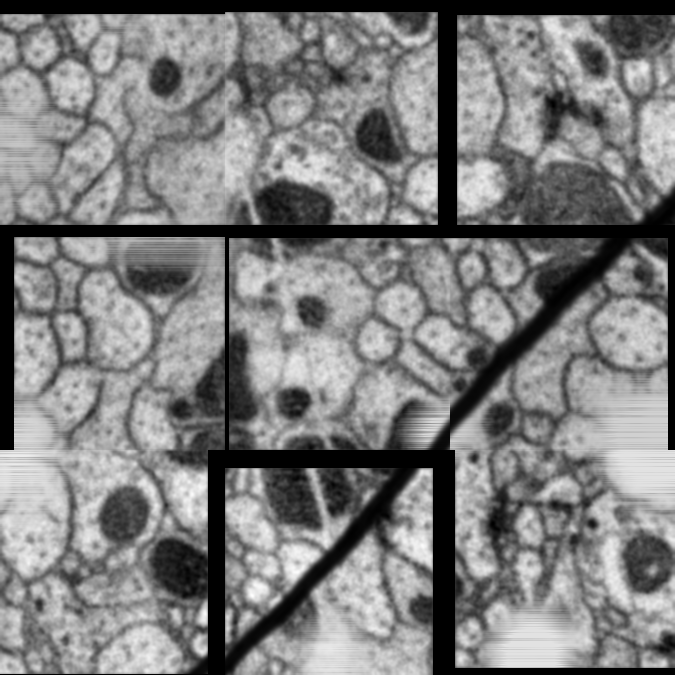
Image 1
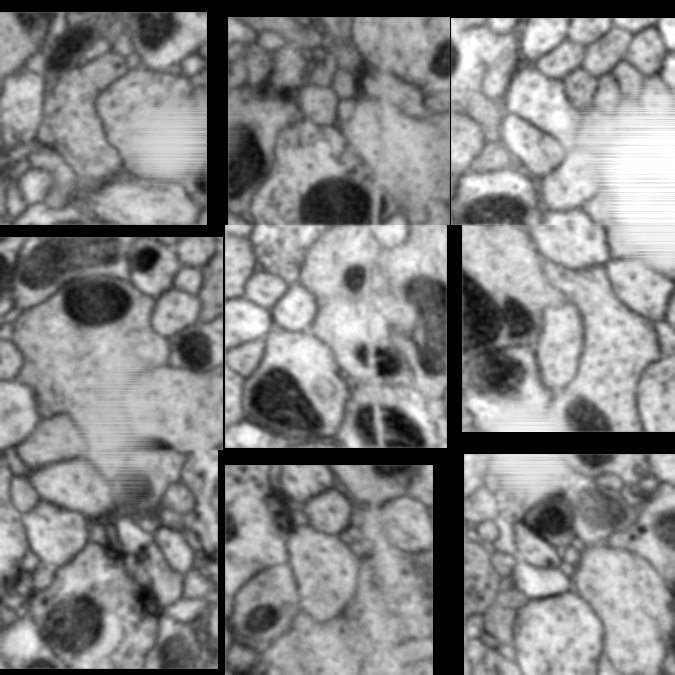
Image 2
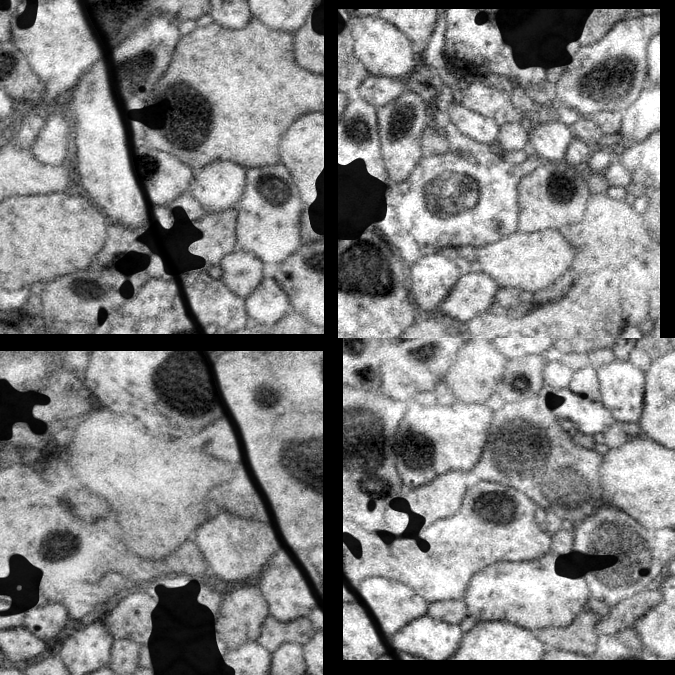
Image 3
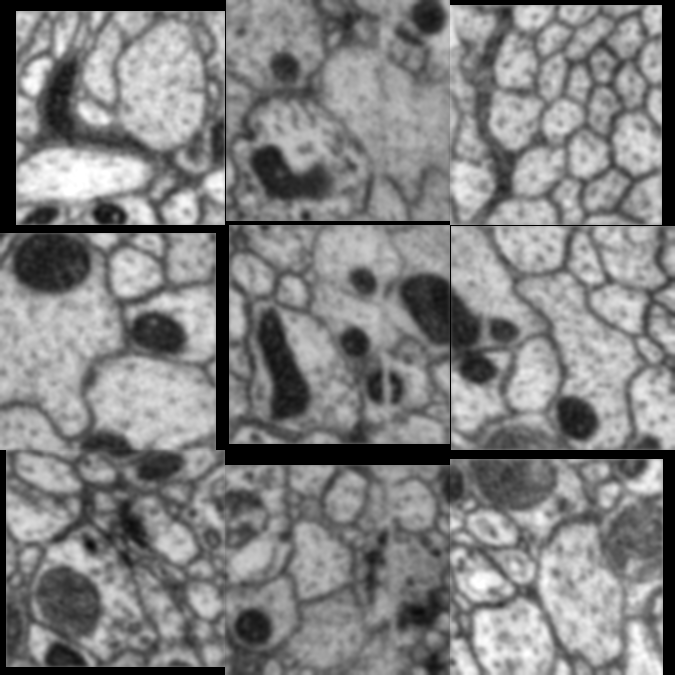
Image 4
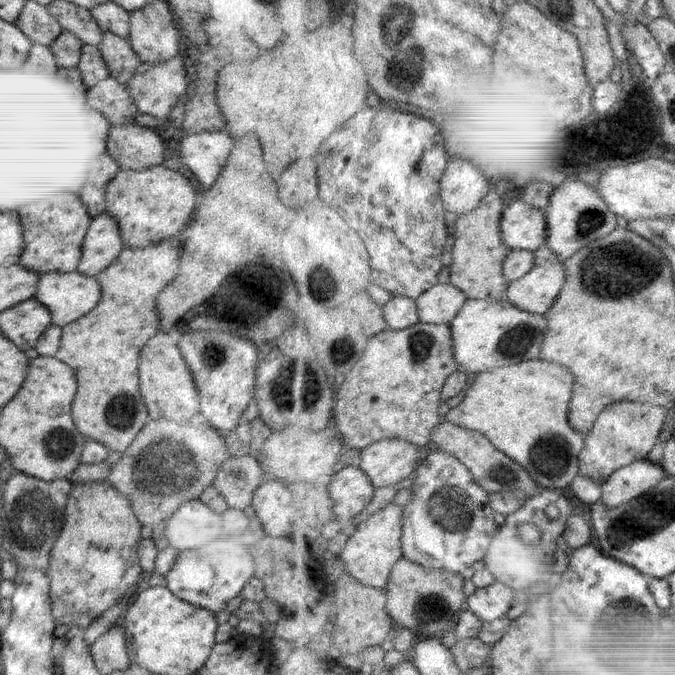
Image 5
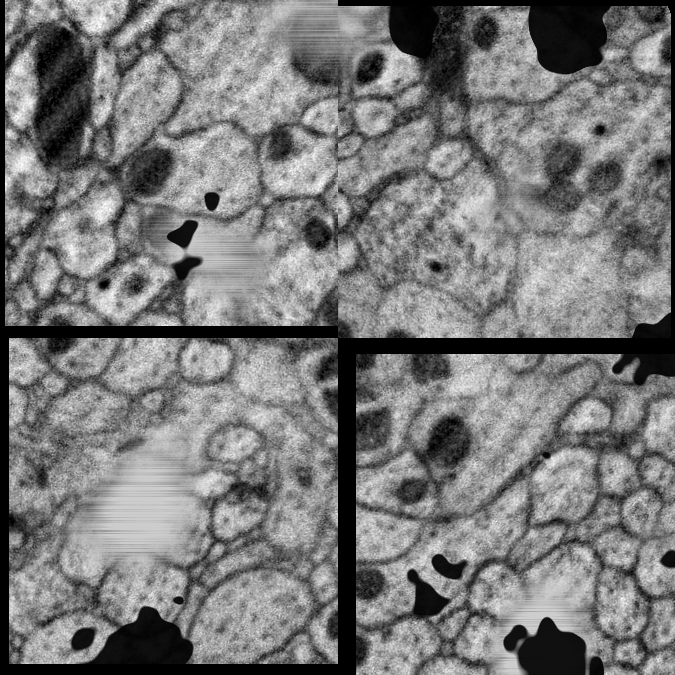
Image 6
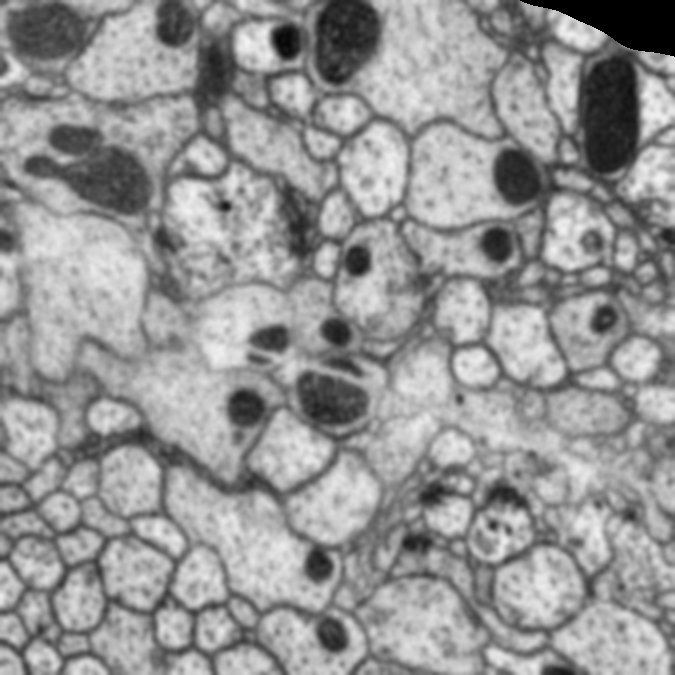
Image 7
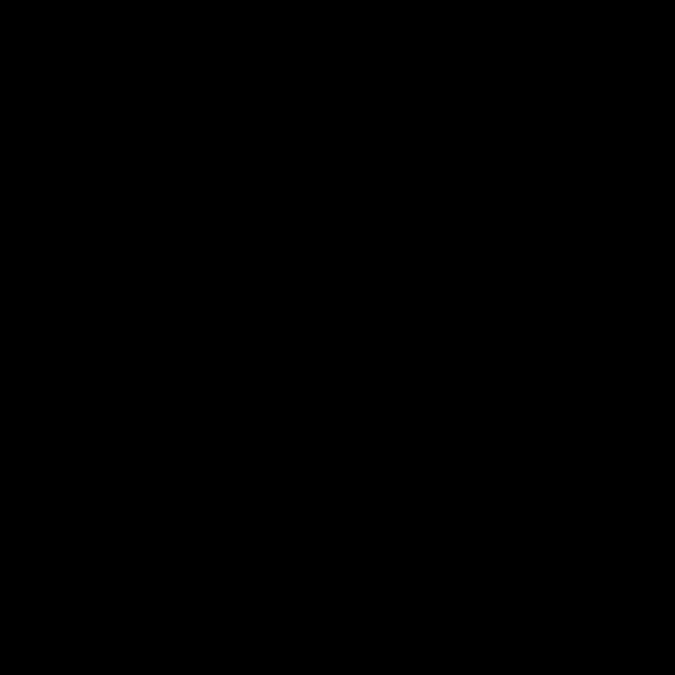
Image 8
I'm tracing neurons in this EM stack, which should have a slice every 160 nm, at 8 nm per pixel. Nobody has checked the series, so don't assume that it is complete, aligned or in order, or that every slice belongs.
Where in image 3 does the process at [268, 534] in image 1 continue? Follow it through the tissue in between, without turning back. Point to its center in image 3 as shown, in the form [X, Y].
[479, 372]

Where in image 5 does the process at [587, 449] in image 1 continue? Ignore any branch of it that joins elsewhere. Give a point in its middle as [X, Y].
[631, 482]

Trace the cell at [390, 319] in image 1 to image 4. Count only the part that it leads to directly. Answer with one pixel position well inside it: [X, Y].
[254, 276]

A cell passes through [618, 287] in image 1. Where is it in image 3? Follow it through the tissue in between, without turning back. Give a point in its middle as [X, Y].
[230, 9]

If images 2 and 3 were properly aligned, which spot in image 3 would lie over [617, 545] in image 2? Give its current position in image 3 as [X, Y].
[619, 496]

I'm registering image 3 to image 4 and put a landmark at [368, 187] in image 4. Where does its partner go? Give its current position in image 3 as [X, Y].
[200, 427]

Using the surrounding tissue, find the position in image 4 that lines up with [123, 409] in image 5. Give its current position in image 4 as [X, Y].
[574, 407]

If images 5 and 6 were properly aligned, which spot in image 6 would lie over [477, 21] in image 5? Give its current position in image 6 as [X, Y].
[579, 105]

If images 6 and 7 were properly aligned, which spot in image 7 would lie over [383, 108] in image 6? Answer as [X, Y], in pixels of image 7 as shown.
[285, 93]

